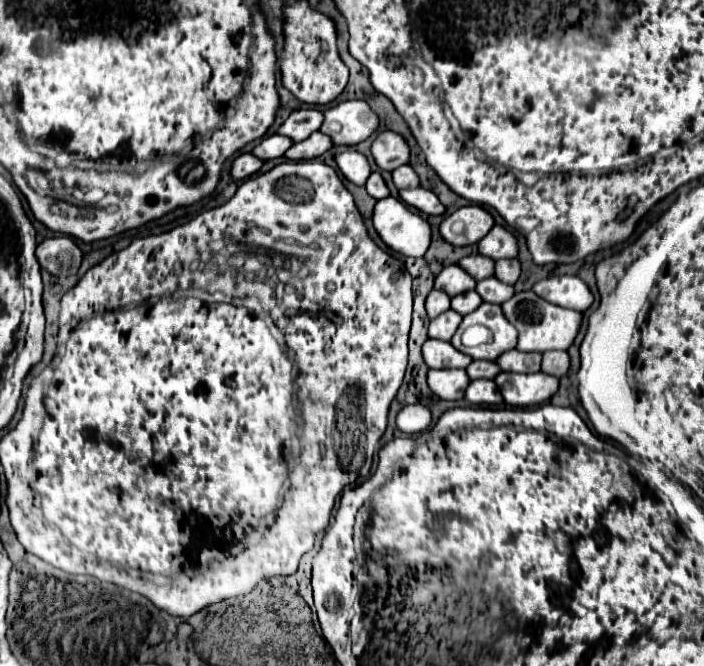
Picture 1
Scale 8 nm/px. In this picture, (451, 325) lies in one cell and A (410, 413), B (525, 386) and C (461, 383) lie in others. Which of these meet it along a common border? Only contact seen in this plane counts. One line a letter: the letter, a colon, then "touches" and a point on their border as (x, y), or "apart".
A: apart
B: apart
C: apart

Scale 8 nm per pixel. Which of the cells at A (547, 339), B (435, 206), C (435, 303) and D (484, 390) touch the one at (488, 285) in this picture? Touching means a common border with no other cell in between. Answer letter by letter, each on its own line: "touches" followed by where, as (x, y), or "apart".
A: touches (507, 299)
B: apart
C: apart
D: apart

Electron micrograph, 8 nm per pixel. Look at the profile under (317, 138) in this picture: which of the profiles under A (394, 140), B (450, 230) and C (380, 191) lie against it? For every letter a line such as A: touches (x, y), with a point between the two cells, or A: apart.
A: apart
B: apart
C: apart

